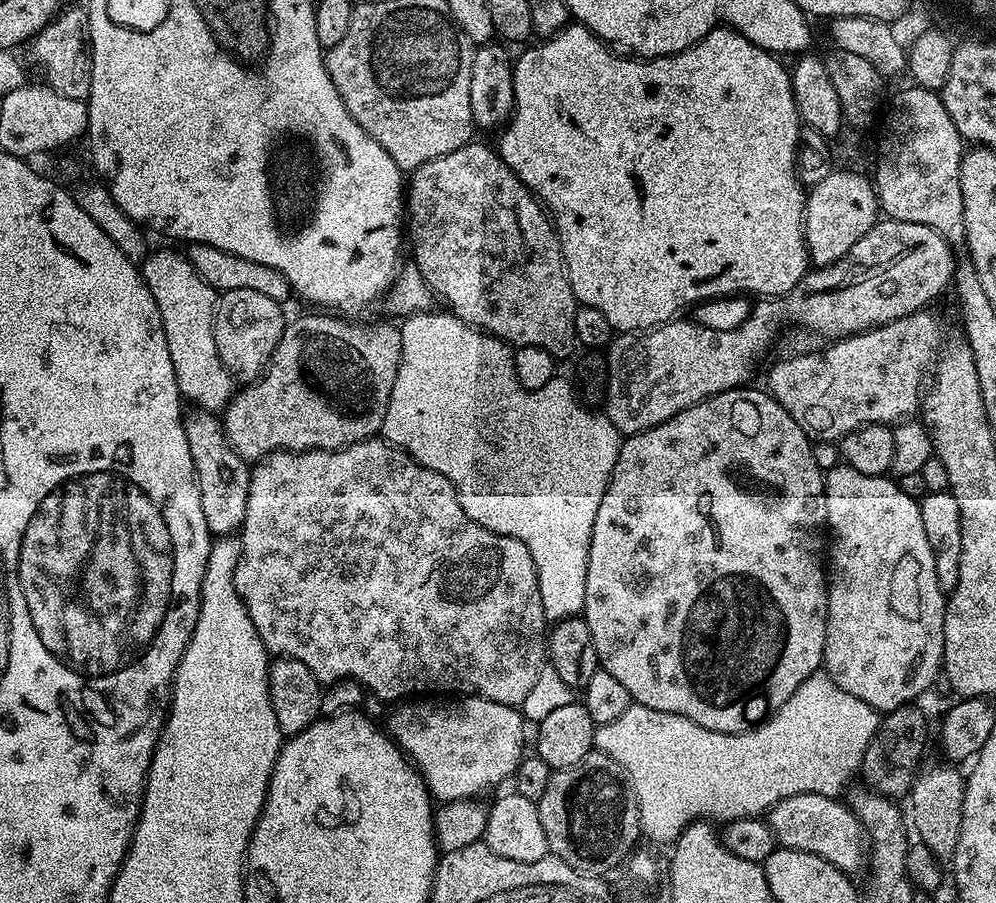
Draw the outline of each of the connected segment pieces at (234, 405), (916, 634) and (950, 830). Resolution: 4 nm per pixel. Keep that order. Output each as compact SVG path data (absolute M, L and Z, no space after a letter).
M336 314L328 316L300 316L285 327L282 338L274 350L267 368L264 369L258 382L247 385L245 392L237 391L228 401L222 412L224 433L234 451L245 462L259 462L271 452L309 452L312 448L345 448L347 444L356 444L359 440L371 440L383 429L386 418L386 406L390 402L390 390L394 390L394 378L398 378L398 366L402 358L402 334L395 323L392 324L351 324L351 319L341 318Z
M843 462L835 468L827 469L824 478L826 494L827 531L830 533L830 555L826 560L826 579L828 581L828 625L826 626L826 646L824 647L823 671L832 680L846 690L846 694L854 694L854 698L862 698L870 707L881 714L887 714L904 704L919 701L919 696L941 675L944 663L944 606L946 593L938 586L938 574L934 574L934 550L930 550L930 541L926 538L926 530L922 530L922 514L920 500L904 494L895 479L887 475L871 476L854 470Z
M926 768L917 775L916 783L912 786L910 824L915 835L916 832L920 835L917 836L919 843L925 844L937 860L948 862L956 852L958 834L962 830L962 802L966 780L952 768Z

